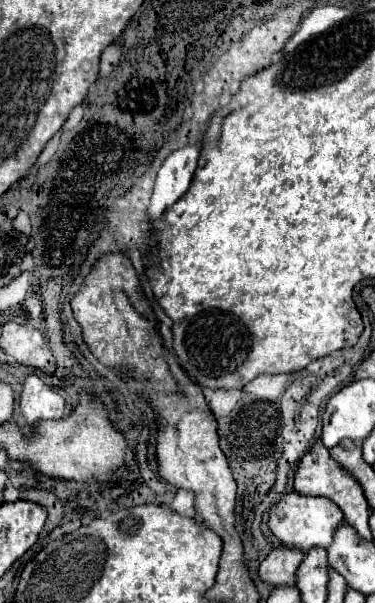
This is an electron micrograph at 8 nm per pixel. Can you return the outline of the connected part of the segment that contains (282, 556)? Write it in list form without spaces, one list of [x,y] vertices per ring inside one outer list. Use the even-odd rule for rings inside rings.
[[[290,547],[272,549],[260,563],[260,579],[270,587],[296,587],[296,571],[304,559],[302,551]]]

